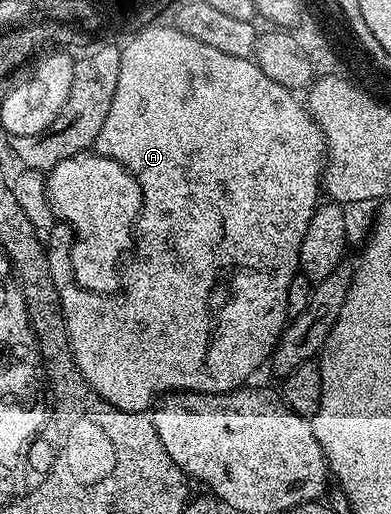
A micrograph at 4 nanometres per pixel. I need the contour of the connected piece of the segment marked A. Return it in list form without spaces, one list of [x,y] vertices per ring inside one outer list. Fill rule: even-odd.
[[[145,31],[141,39],[133,39],[133,43],[129,43],[121,75],[121,82],[125,86],[124,93],[117,99],[119,103],[113,104],[105,130],[97,140],[95,149],[100,155],[122,163],[136,177],[143,189],[147,205],[143,225],[148,228],[141,234],[139,265],[129,278],[129,288],[125,290],[143,291],[143,355],[129,357],[129,363],[117,361],[117,357],[107,357],[107,341],[103,341],[101,336],[101,307],[107,305],[107,300],[62,298],[59,306],[61,314],[65,316],[65,334],[69,340],[69,350],[73,352],[73,361],[86,383],[112,407],[120,407],[123,411],[144,412],[154,406],[154,395],[161,397],[175,391],[228,393],[238,390],[252,380],[249,378],[261,366],[266,366],[269,356],[273,354],[273,346],[285,330],[287,316],[290,314],[289,290],[293,287],[293,278],[298,278],[299,275],[299,249],[303,233],[307,233],[307,225],[311,225],[311,217],[319,206],[317,194],[320,196],[323,191],[323,168],[327,162],[327,152],[325,134],[309,114],[306,104],[302,100],[300,103],[290,88],[271,81],[271,77],[263,74],[252,58],[240,59],[227,53],[219,53],[219,49],[211,49],[211,45],[203,45],[203,41],[195,41],[195,37],[187,37],[180,32]],[[153,238],[162,238],[158,251]]]

